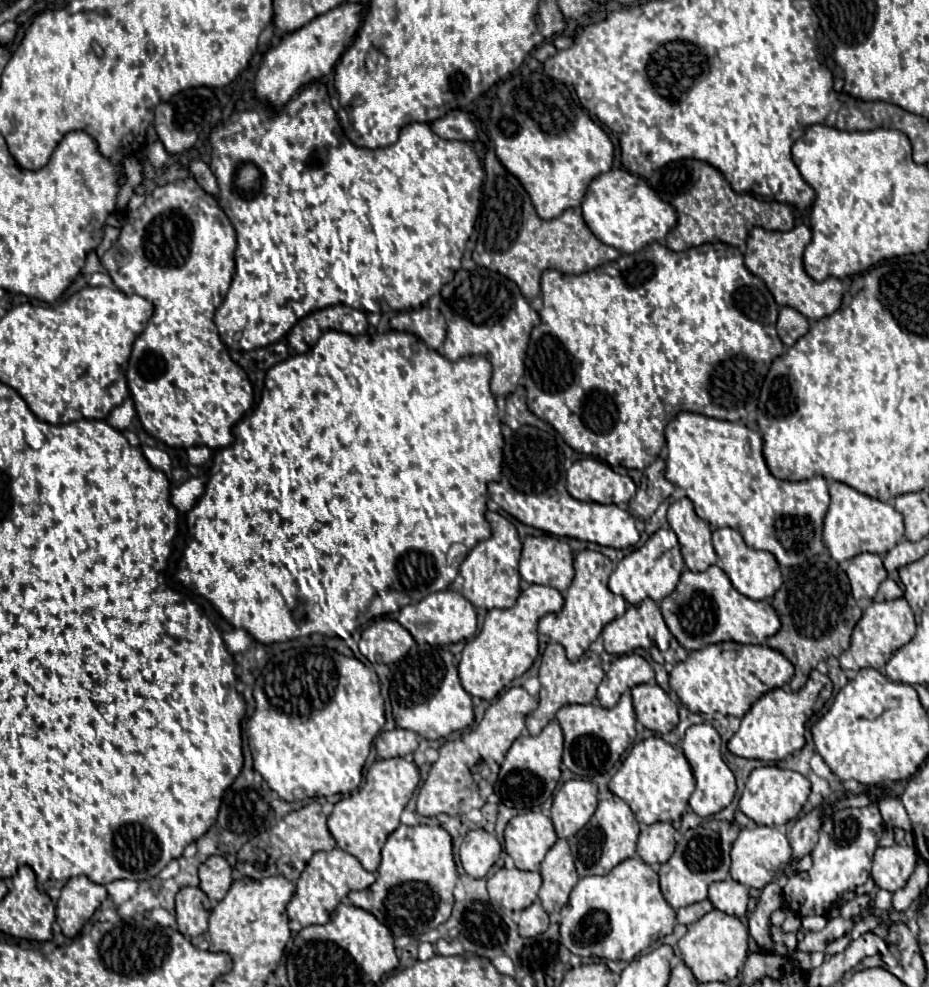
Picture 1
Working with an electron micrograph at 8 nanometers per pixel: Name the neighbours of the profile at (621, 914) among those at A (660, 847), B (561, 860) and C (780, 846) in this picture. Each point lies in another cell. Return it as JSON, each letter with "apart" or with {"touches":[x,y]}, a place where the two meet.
{"A":{"touches":[645,861]},"B":{"touches":[569,895]},"C":"apart"}

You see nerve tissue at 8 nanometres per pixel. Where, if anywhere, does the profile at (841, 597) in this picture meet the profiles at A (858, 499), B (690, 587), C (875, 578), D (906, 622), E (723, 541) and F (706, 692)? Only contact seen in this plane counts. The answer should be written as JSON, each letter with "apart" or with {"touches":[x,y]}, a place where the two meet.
{"A":{"touches":[832,558]},"B":{"touches":[779,621]},"C":{"touches":[850,588]},"D":{"touches":[851,633]},"E":{"touches":[779,588]},"F":{"touches":[786,658]}}

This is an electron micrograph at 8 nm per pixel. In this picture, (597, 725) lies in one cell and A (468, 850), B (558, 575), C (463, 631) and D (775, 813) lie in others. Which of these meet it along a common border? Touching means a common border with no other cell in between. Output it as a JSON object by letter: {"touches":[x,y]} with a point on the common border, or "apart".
{"A":"apart","B":"apart","C":"apart","D":"apart"}

